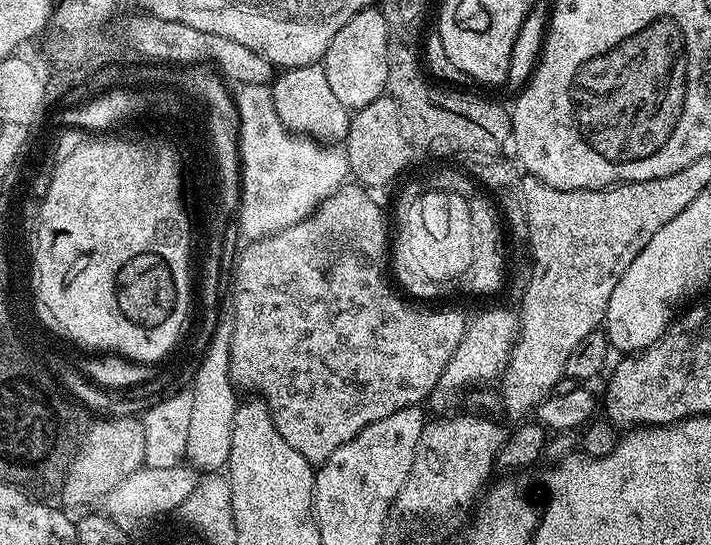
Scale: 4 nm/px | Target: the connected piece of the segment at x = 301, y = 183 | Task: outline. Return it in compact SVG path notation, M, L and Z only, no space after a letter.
M241 84L235 89L239 124L240 150L240 232L245 241L260 240L264 236L272 236L276 232L286 230L307 216L312 215L320 201L344 187L349 179L348 158L340 146L329 146L327 143L313 140L310 136L300 136L290 132L278 118L272 101L272 89L268 84Z

